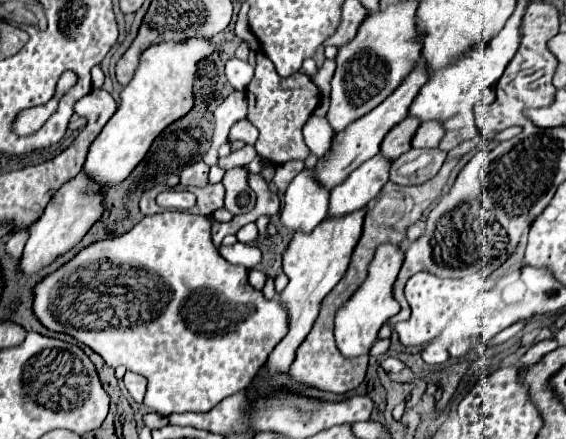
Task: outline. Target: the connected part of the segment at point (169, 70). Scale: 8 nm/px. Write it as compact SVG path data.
M185 39L179 43L167 41L143 51L131 83L121 91L119 109L91 143L83 165L83 173L89 181L99 185L103 193L123 183L123 179L127 179L135 165L145 157L153 139L191 109L197 61L207 57L211 51L215 51L215 45L205 39Z

